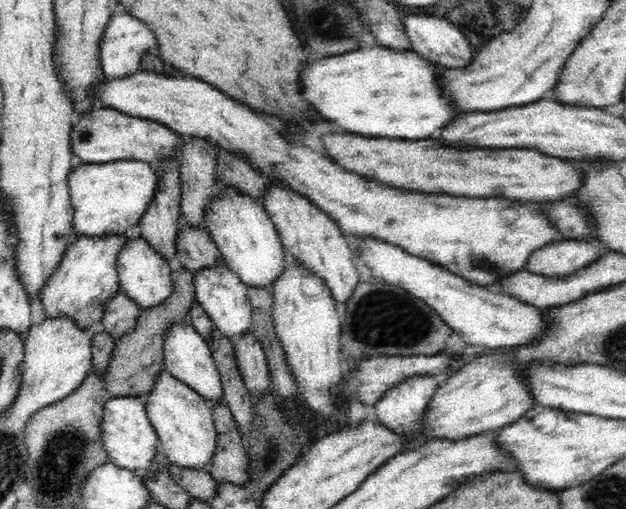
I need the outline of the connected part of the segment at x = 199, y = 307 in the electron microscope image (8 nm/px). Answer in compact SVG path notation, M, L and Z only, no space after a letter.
M221 260L216 264L200 268L194 273L196 301L187 313L189 323L209 344L212 331L217 329L222 335L237 341L245 330L252 328L253 308L247 297L248 288L239 280L228 265Z

